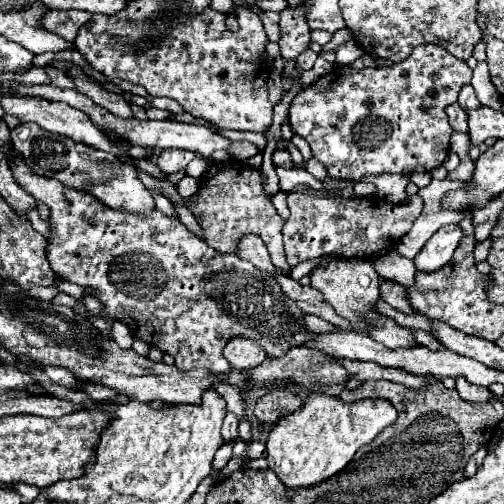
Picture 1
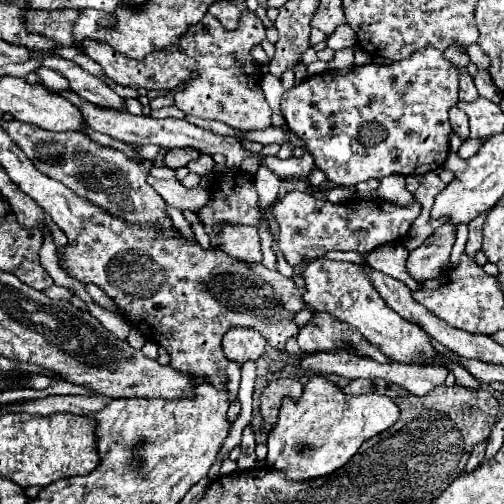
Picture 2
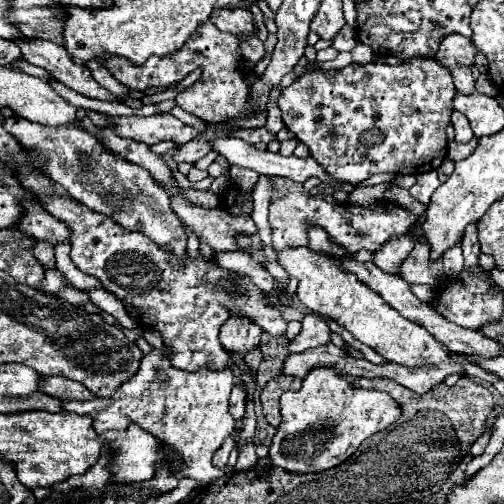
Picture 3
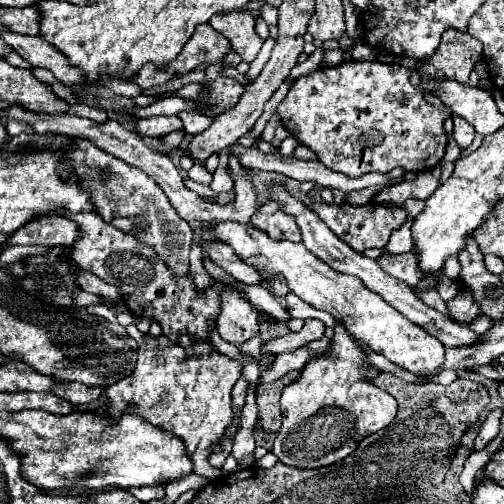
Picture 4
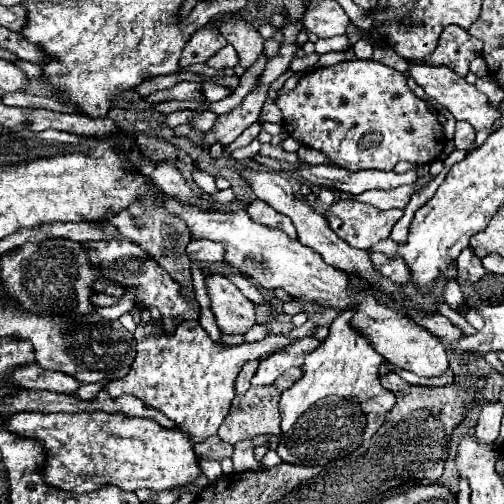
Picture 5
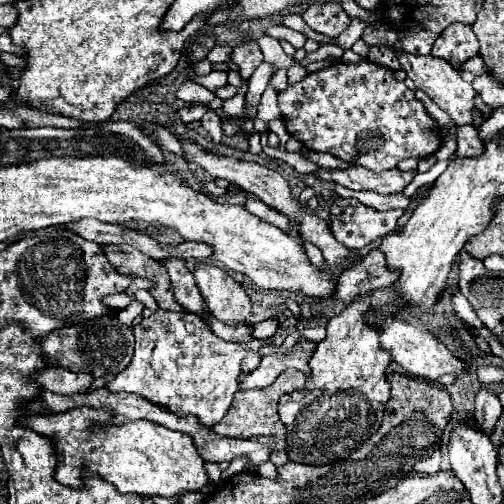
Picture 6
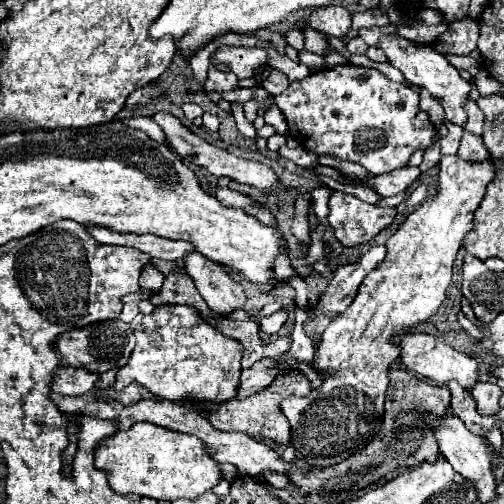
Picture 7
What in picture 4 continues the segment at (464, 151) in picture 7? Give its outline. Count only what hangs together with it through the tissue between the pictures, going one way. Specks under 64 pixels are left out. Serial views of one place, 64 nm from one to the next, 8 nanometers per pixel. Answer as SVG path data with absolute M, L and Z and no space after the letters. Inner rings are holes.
M454 116L452 120L454 120L454 134L452 134L454 140L458 142L460 148L468 148L472 144L472 140L474 140L474 134L476 134L474 128L460 116Z

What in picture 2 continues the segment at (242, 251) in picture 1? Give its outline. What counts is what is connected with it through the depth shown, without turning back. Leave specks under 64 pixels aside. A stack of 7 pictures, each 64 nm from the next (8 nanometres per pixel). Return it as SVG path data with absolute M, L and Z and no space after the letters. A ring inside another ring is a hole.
M216 224L216 238L220 238L218 250L244 262L262 262L260 236L254 226L246 224Z

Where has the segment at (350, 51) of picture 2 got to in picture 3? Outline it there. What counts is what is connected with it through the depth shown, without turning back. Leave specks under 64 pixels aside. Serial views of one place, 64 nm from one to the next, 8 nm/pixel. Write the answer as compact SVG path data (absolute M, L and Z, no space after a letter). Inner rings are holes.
M340 52L339 55L332 61L325 63L317 63L320 69L323 70L338 70L346 67L348 64L353 62L350 52Z

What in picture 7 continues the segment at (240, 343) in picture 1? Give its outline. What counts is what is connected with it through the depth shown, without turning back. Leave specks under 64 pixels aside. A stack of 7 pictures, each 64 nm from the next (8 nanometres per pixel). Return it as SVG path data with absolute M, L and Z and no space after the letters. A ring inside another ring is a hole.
M200 252L186 254L184 264L188 276L194 280L200 296L206 300L210 310L216 314L228 314L244 306L244 288L226 274L224 266L208 260Z

